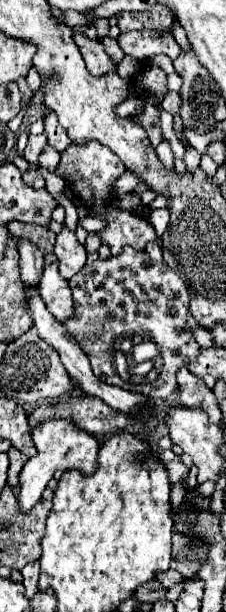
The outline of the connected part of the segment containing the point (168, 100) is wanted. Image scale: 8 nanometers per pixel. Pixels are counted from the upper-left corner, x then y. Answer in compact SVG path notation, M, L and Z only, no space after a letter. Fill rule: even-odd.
M168 91L168 95L164 95L162 107L164 107L166 111L170 111L172 115L176 115L176 113L178 113L178 109L180 109L180 103L182 103L180 95L178 95L176 91Z

